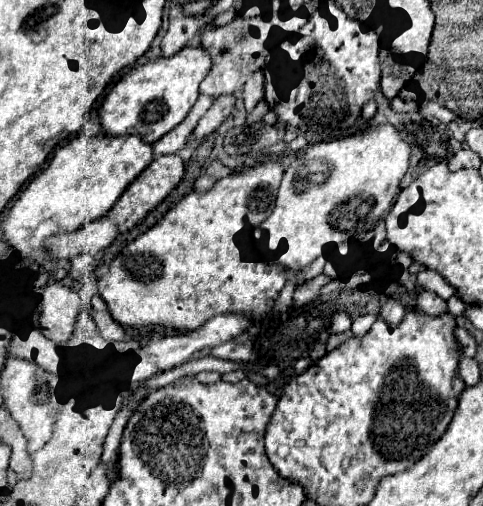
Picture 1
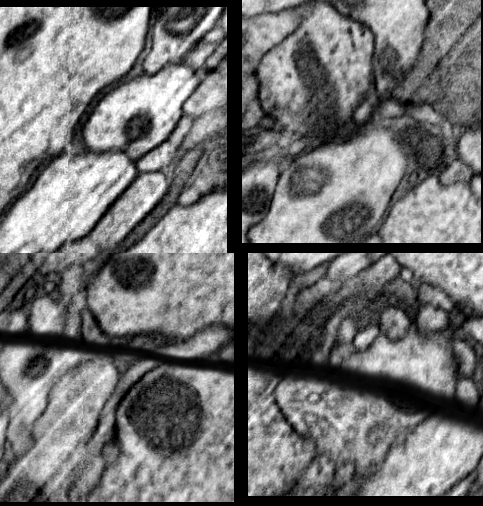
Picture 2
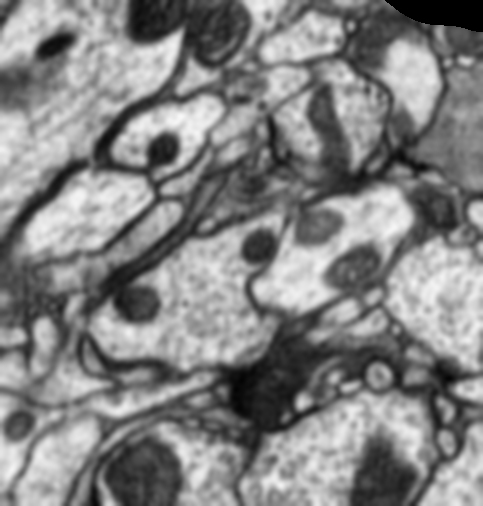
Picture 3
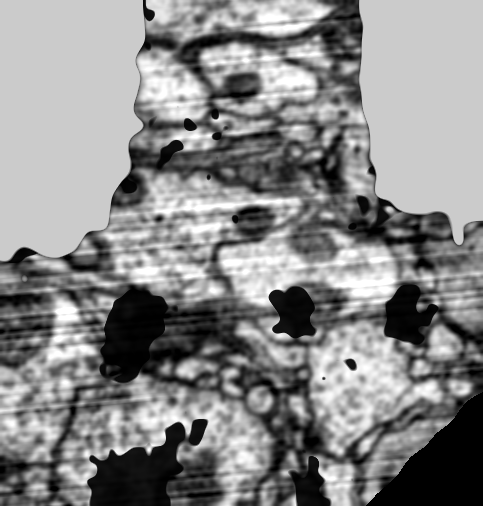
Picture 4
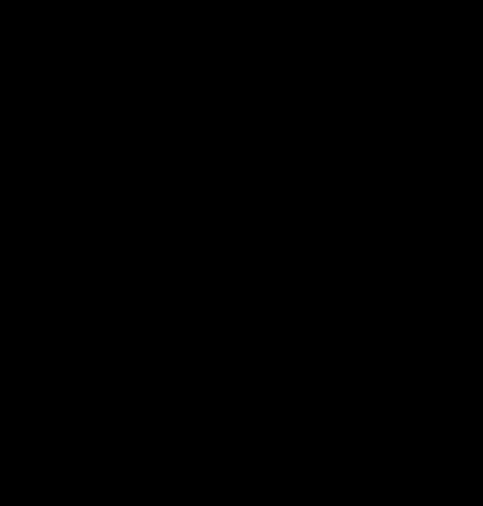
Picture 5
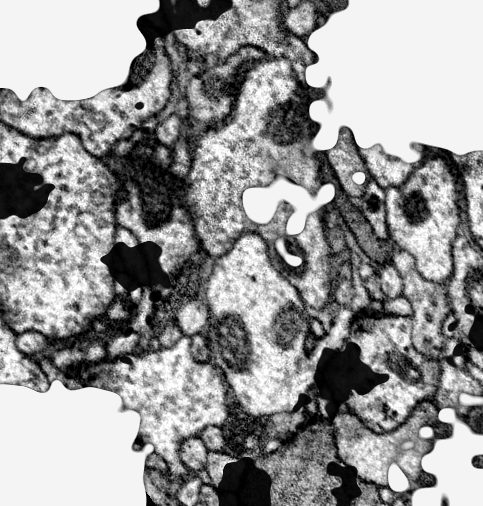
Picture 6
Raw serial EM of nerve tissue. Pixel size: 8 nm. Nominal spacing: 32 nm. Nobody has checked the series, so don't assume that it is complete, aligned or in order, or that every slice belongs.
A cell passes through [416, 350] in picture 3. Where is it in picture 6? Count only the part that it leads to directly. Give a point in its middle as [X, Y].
[125, 343]

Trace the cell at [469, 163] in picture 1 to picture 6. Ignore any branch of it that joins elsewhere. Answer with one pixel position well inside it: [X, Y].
[212, 437]

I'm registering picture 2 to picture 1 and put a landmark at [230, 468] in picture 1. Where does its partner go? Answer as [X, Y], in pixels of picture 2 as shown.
[228, 436]

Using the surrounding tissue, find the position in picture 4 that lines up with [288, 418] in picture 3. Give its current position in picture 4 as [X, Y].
[163, 373]

